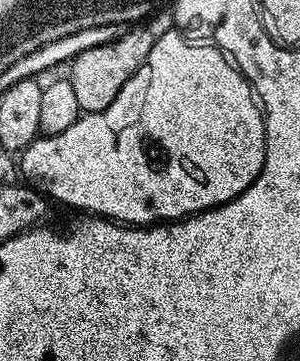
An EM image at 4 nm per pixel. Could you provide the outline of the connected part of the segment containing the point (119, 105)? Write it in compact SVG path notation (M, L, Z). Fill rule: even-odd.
M171 29L166 31L161 38L159 35L153 41L150 56L146 56L138 72L134 72L134 76L130 76L130 80L122 84L122 92L114 96L114 104L110 104L110 108L93 114L81 113L80 119L70 124L66 132L37 136L26 147L19 155L18 170L27 185L40 191L45 199L53 203L54 201L61 202L62 205L69 206L72 210L80 210L76 212L83 212L85 215L98 218L108 218L112 222L119 222L125 226L152 228L162 222L174 222L190 214L201 214L204 210L213 210L216 206L233 202L238 195L246 192L246 188L250 188L250 184L254 184L254 180L262 172L264 163L264 115L252 85L245 80L244 75L223 50L212 44L199 46L196 42L187 42L184 39L187 37L179 29Z

